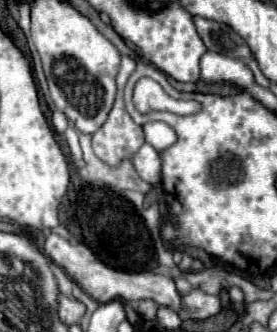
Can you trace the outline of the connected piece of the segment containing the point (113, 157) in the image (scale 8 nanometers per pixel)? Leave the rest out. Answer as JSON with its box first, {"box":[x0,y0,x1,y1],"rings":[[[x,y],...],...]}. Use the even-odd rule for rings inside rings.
{"box":[93,82,143,166],"rings":[[[117,82],[117,98],[107,122],[93,134],[95,154],[115,166],[123,158],[131,158],[143,146],[143,128],[137,126],[123,106],[125,82]]]}

